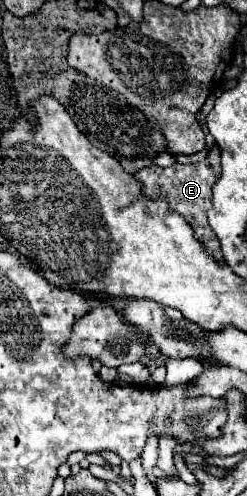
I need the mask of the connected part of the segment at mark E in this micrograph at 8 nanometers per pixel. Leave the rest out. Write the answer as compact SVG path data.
M214 145L214 147L210 147L210 153L206 155L206 159L200 163L190 163L190 165L174 163L174 165L164 167L164 169L150 165L150 167L140 169L136 173L136 179L144 185L144 193L148 197L162 197L170 203L170 207L174 211L182 213L182 217L194 229L196 237L206 245L206 249L210 249L210 255L214 255L218 261L224 261L222 251L220 251L220 243L218 243L218 239L216 239L216 235L214 235L214 231L206 219L206 213L212 207L212 185L216 183L218 175L220 175L220 151Z

